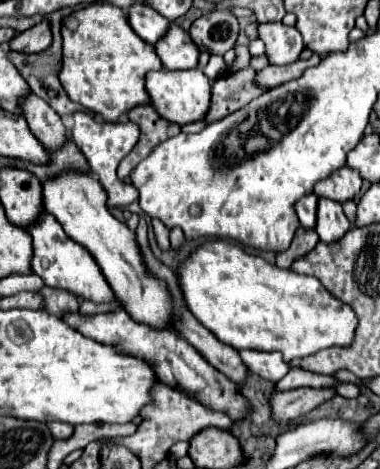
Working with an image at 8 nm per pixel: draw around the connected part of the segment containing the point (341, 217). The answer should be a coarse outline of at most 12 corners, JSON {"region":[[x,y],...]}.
{"region":[[319,199],[315,231],[323,243],[351,229],[339,203]]}

